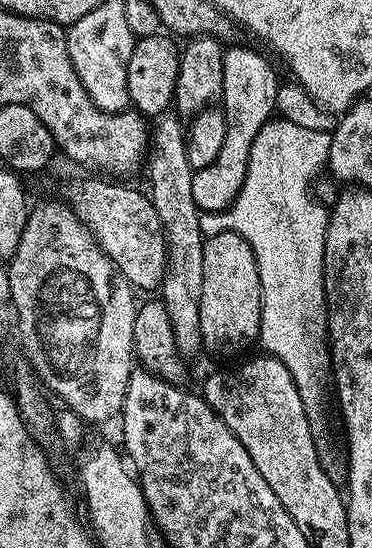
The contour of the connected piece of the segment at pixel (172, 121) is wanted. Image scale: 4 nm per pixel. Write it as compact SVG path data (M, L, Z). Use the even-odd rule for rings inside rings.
M166 109L151 123L151 150L147 155L149 187L147 194L159 213L165 234L165 278L159 288L160 302L167 309L171 329L175 333L177 350L188 357L202 350L199 329L199 307L203 286L203 245L206 236L201 233L202 214L191 197L191 177L194 169L188 163L185 149L186 128L176 110Z

